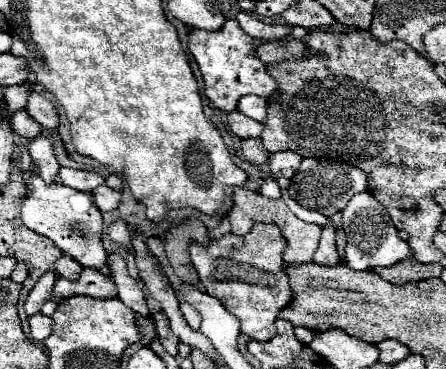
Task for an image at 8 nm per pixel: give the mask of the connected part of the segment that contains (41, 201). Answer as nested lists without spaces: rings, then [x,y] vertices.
[[[34,170],[20,216],[30,230],[50,238],[64,254],[72,256],[80,266],[94,270],[102,270],[106,266],[108,252],[102,246],[102,212],[92,202],[90,192],[80,192],[64,184],[48,186]]]

